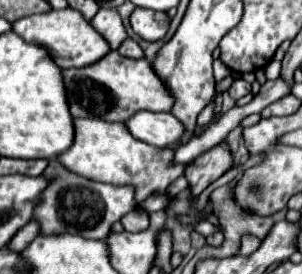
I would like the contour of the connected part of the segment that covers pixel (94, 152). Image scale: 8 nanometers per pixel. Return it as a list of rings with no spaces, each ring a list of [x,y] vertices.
[[[74,118],[74,142],[72,146],[56,156],[56,160],[70,172],[84,176],[94,182],[124,186],[130,184],[136,190],[136,202],[144,202],[152,192],[166,192],[172,180],[184,174],[186,166],[172,166],[172,150],[154,148],[146,142],[140,142],[128,134],[126,126],[120,122],[104,122],[104,120],[88,120]]]

